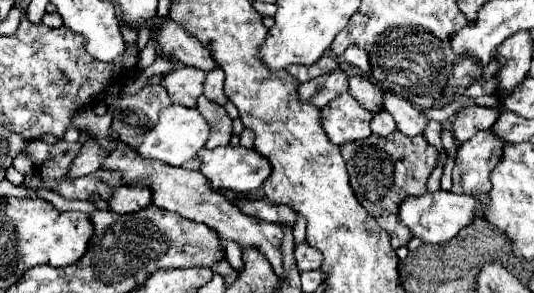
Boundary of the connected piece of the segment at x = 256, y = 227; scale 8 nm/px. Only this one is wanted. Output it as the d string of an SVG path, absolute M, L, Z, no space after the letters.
M90 108L78 110L72 118L72 128L82 132L88 140L94 140L100 146L100 152L106 154L106 156L102 156L102 164L100 164L102 170L118 172L124 178L126 186L130 186L130 188L134 188L134 186L150 188L152 190L152 204L156 204L158 208L164 208L164 210L176 212L184 218L202 222L202 224L210 226L212 230L216 230L220 234L220 238L232 238L242 248L256 246L258 250L262 250L262 254L266 254L274 272L282 274L282 254L278 254L278 242L282 242L282 230L278 230L278 226L240 212L220 190L216 190L208 182L208 178L202 172L174 168L174 166L168 166L168 164L158 162L158 160L144 160L132 146L112 138L110 122L112 122L110 114L96 116Z

